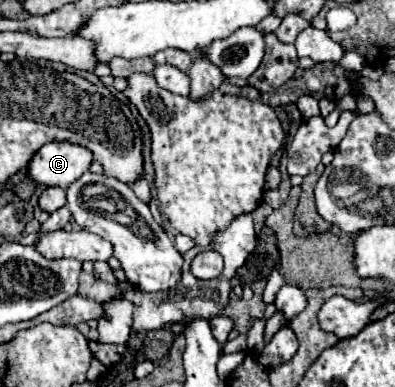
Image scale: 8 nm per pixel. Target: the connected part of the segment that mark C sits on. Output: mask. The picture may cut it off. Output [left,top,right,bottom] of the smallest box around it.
[28,142,92,188]

